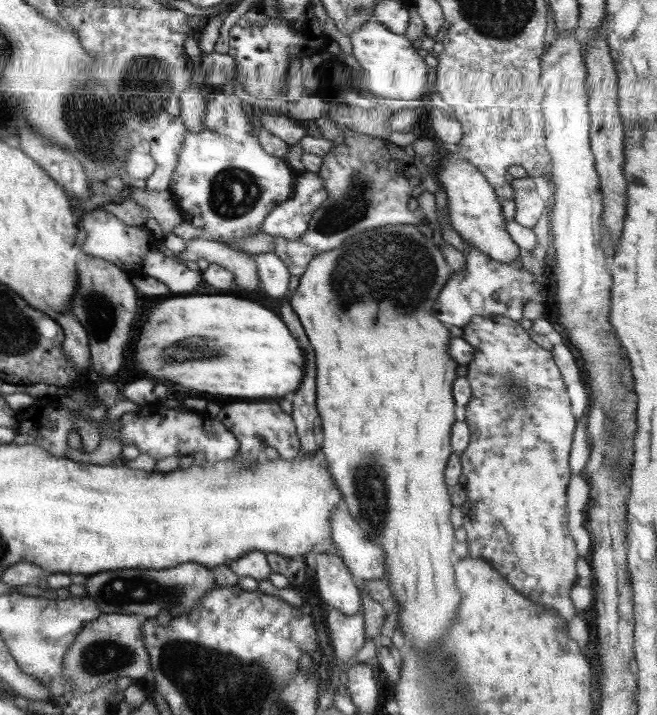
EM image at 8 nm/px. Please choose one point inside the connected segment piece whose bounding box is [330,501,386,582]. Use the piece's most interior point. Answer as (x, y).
(365, 558)

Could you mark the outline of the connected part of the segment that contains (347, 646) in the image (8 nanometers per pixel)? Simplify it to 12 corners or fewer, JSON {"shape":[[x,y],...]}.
{"shape":[[329,606],[328,632],[336,666],[366,642],[365,617]]}

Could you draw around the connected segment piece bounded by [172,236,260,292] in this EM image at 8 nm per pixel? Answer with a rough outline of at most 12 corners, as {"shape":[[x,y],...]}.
{"shape":[[202,236],[172,256],[184,264],[220,264],[234,274],[234,286],[260,289],[253,256]]}

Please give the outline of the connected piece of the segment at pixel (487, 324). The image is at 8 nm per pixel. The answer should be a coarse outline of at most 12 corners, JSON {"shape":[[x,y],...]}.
{"shape":[[519,322],[462,337],[470,558],[570,598],[570,444],[552,351]]}

